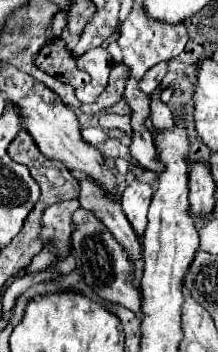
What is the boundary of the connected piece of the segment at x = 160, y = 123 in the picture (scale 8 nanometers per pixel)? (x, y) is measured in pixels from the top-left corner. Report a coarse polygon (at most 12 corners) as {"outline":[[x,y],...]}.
{"outline":[[157,87],[152,93],[151,120],[160,130],[174,125],[172,112],[160,100]]}

